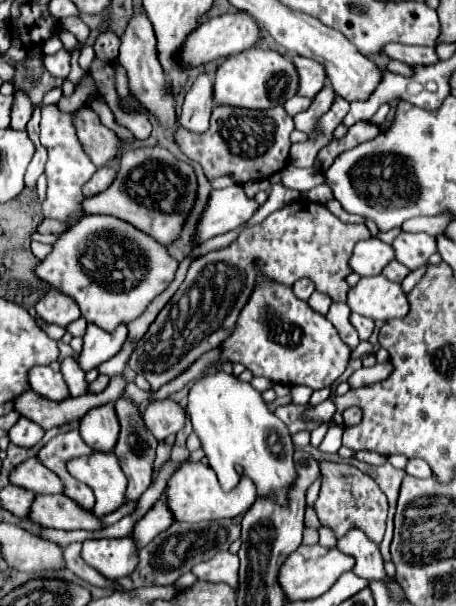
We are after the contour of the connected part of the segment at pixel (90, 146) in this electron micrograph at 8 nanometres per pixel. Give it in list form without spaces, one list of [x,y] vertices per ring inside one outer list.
[[[82,106],[74,114],[78,138],[86,154],[98,168],[106,166],[112,158],[116,158],[122,152],[122,142],[118,140],[118,136],[100,122],[98,114],[90,106]]]

